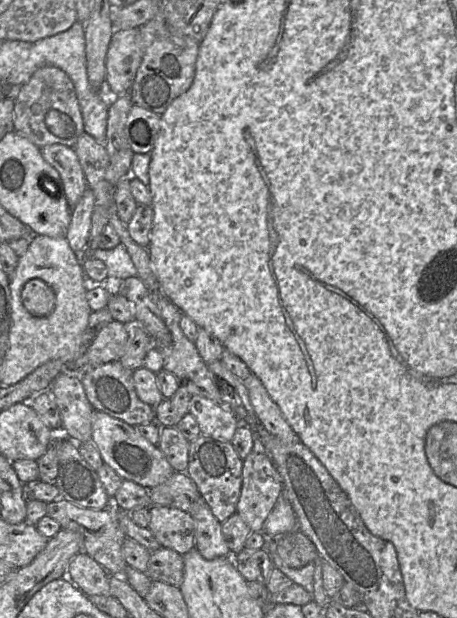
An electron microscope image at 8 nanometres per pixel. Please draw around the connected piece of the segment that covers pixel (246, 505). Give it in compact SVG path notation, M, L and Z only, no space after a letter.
M252 450L243 459L242 486L236 505L236 513L241 516L252 532L262 532L266 518L273 510L282 493L281 476L269 456L266 453L259 453Z

